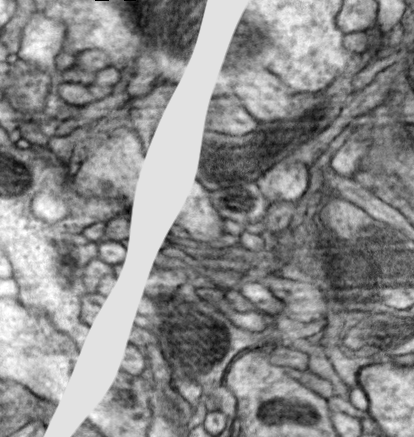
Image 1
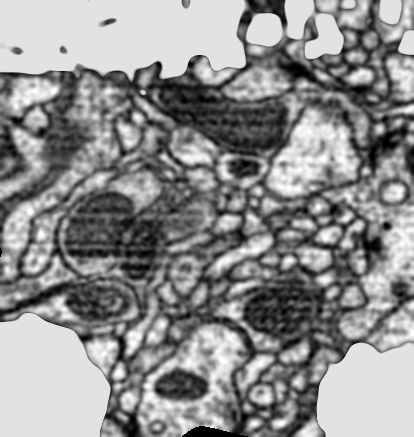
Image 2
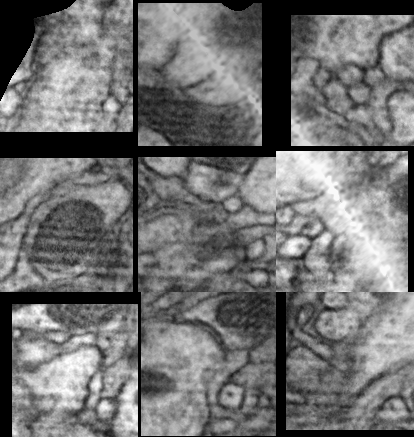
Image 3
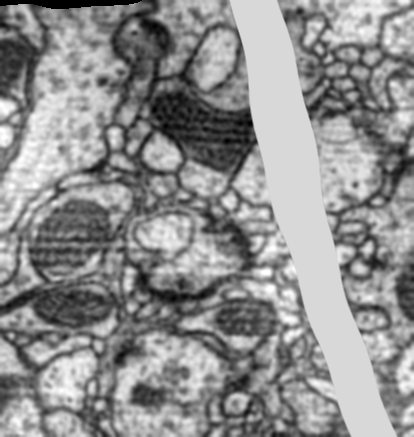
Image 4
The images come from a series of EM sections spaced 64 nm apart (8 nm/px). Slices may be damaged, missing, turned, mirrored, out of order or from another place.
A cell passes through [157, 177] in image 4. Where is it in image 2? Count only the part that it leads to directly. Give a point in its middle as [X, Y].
[201, 179]

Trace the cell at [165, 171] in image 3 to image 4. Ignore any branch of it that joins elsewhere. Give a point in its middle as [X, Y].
[161, 155]

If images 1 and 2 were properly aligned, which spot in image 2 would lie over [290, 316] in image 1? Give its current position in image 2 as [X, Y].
[194, 283]

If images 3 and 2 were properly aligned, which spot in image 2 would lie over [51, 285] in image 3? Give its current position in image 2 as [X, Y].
[85, 277]

